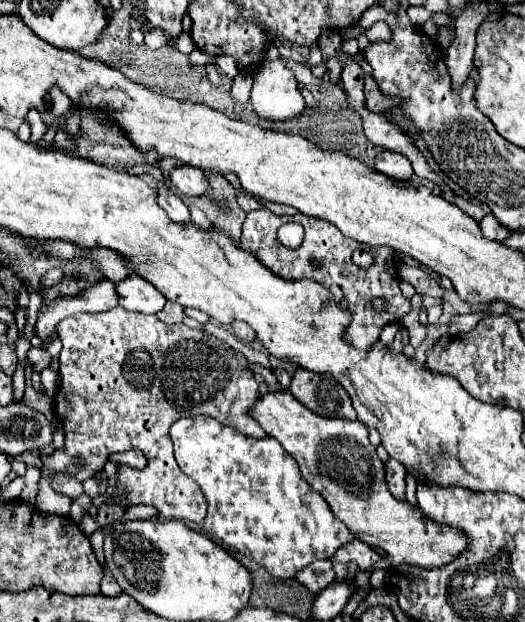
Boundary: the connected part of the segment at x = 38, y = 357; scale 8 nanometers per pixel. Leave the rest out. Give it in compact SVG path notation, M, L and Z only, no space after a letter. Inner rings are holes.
M30 347L26 355L26 365L30 365L32 371L40 375L50 365L50 355L46 353L44 347Z

